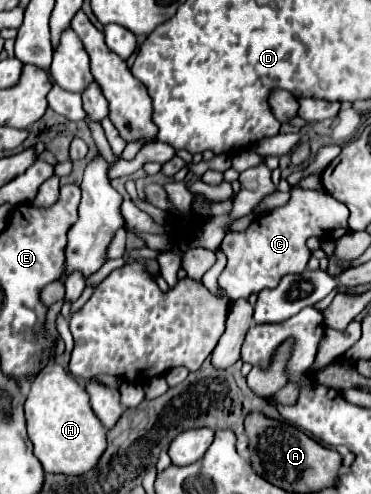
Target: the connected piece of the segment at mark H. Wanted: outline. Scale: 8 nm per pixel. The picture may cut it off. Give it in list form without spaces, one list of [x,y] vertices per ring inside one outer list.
[[[46,365],[30,385],[26,399],[28,435],[34,443],[34,455],[40,459],[46,473],[84,475],[106,451],[106,429],[90,407],[86,389],[60,365]]]

